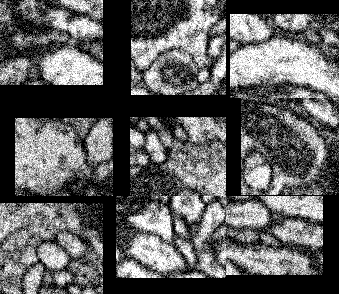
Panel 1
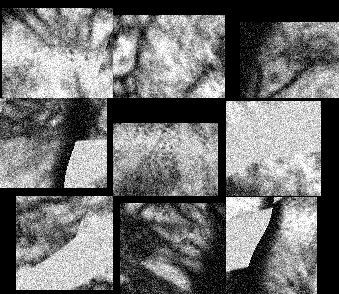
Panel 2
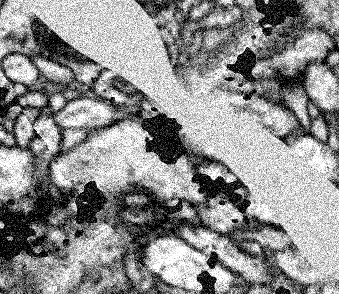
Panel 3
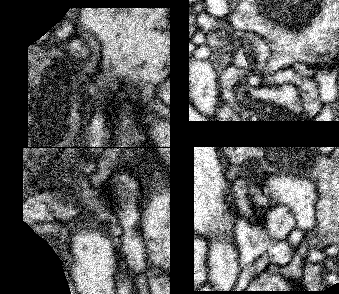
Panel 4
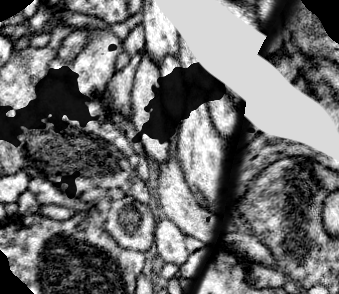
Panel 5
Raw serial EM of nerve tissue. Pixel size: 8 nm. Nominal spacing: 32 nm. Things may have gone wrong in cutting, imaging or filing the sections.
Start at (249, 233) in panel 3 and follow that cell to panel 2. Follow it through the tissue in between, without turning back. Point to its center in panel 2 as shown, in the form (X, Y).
(63, 213)

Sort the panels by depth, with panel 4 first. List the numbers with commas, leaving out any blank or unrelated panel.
4, 1, 2, 5, 3

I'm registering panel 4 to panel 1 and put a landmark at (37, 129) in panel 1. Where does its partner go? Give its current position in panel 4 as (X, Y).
(158, 27)

